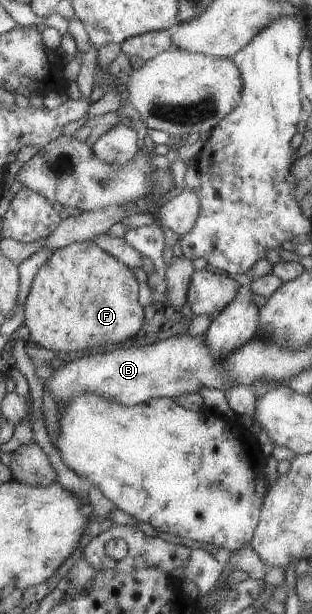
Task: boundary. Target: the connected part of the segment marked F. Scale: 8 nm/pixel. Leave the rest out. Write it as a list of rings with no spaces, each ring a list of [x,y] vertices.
[[[78,241],[59,248],[55,250],[49,256],[49,259],[36,271],[35,277],[33,278],[24,307],[24,323],[29,329],[26,335],[38,345],[53,349],[53,351],[63,351],[63,353],[75,353],[75,351],[83,351],[83,349],[89,349],[89,347],[101,347],[101,345],[107,345],[107,343],[121,343],[121,341],[133,337],[143,325],[145,310],[144,306],[142,306],[138,300],[140,280],[141,277],[137,271],[127,267],[125,263],[115,259],[115,257],[109,255],[106,251],[103,251],[95,242]]]

